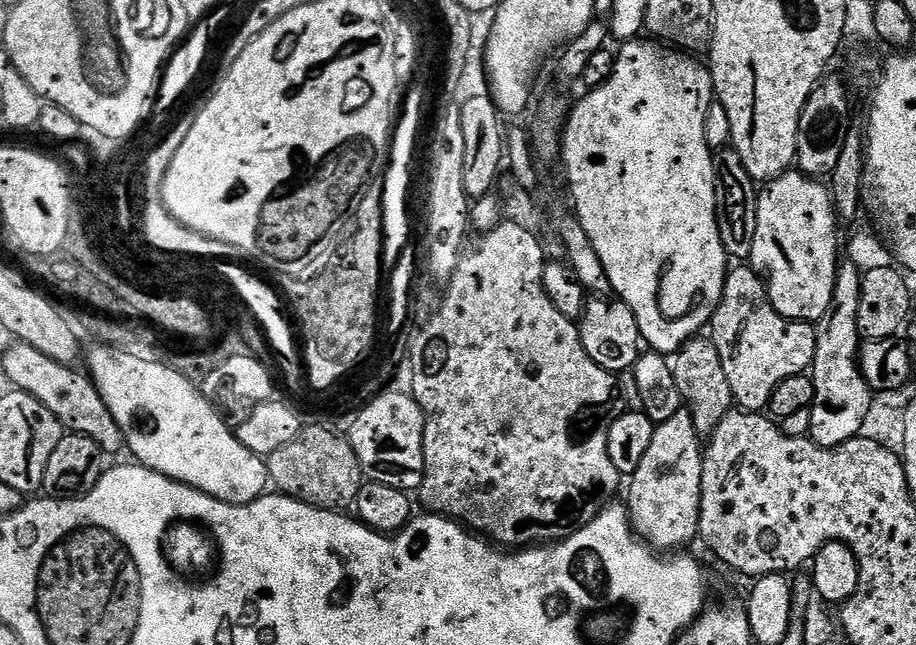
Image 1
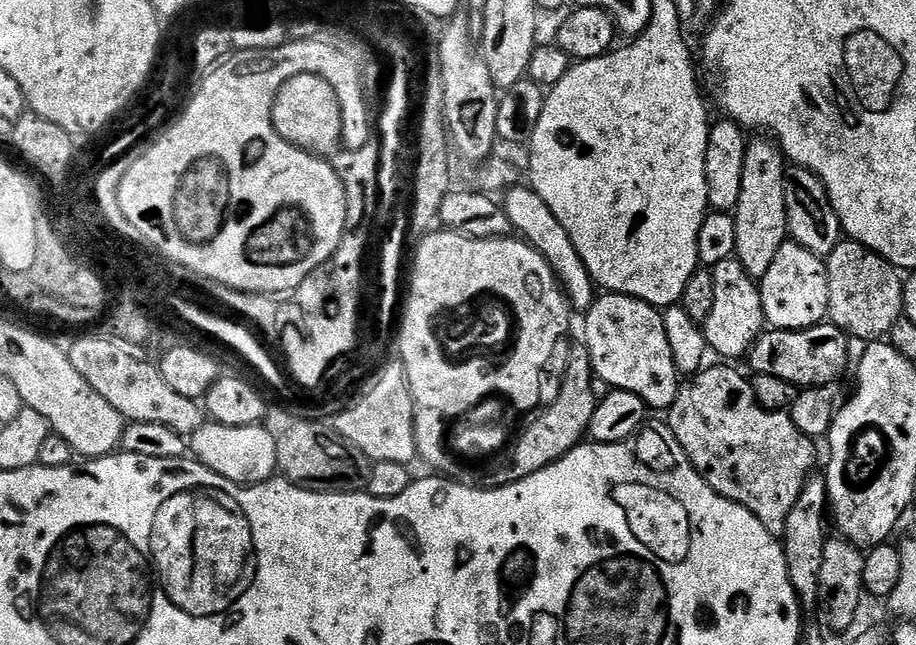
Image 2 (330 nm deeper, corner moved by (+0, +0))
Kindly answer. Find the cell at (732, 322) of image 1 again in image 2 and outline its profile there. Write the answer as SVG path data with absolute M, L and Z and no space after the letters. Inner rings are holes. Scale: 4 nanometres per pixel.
M735 258L711 265L714 278L714 306L702 321L704 337L713 353L725 356L732 362L735 356L743 357L754 341L765 331L766 321L762 310L760 286Z

